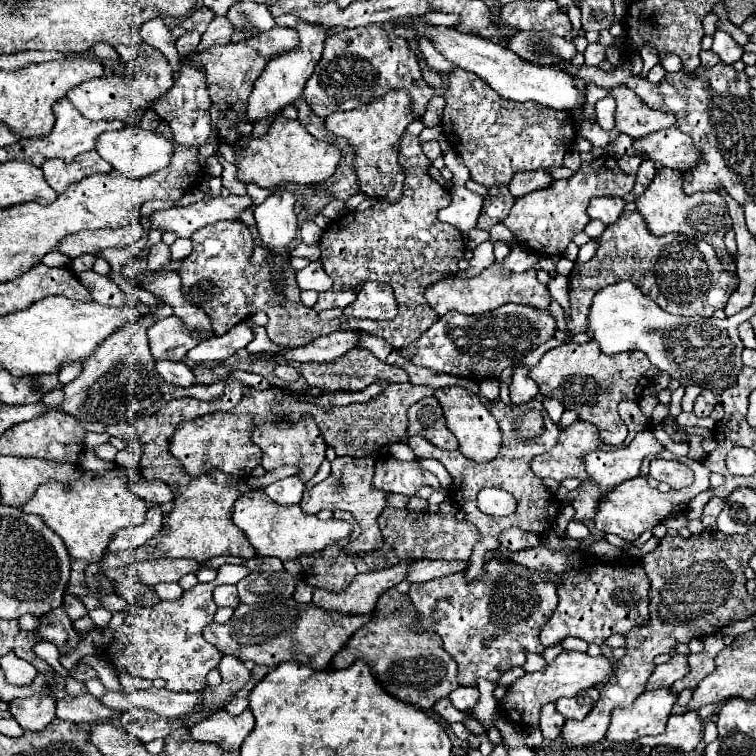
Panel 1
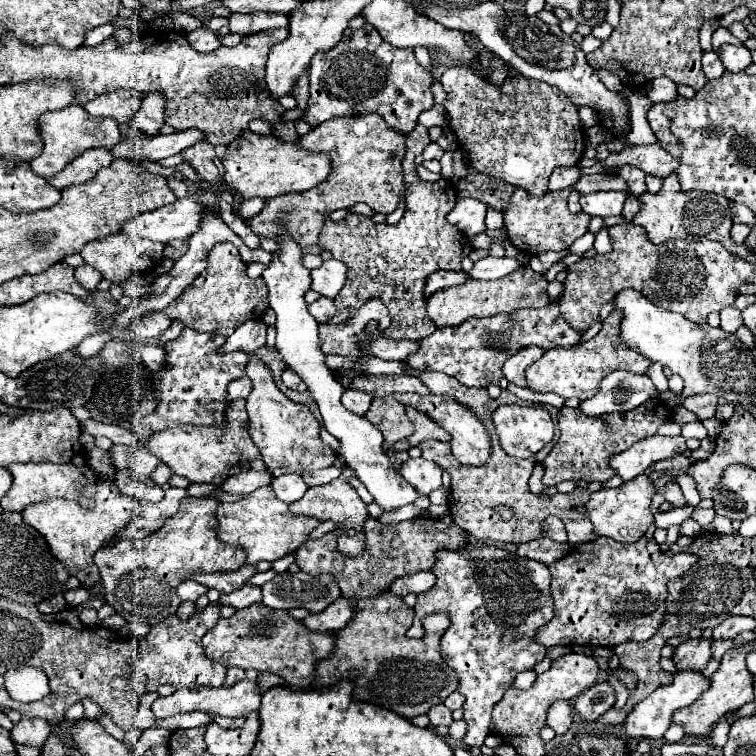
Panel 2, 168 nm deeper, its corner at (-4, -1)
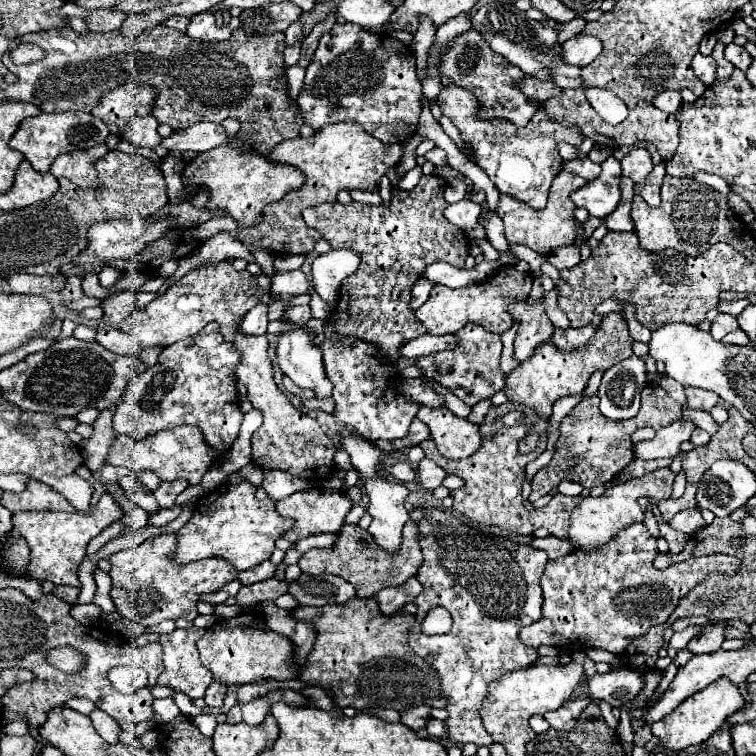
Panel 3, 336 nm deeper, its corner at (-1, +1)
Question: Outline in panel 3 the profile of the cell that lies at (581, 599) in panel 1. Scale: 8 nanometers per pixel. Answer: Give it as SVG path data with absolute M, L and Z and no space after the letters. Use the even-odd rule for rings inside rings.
M634 523L634 525L626 527L626 529L622 529L610 543L606 543L606 545L602 545L602 547L574 549L568 557L560 557L560 559L556 559L556 561L548 561L548 565L546 565L542 577L540 577L540 587L542 587L542 595L544 595L542 619L536 621L536 623L532 623L532 625L528 625L528 627L522 627L522 629L520 629L520 641L522 641L524 645L528 645L528 647L534 647L534 649L538 649L540 645L566 647L566 649L572 649L572 651L586 651L586 649L590 649L590 647L598 647L598 649L606 649L606 651L610 651L610 653L624 653L626 647L632 643L632 639L644 635L644 633L646 633L650 627L654 627L654 625L666 623L666 621L670 619L672 611L678 607L680 599L682 599L690 589L694 589L696 585L700 585L710 573L722 573L722 575L734 577L734 575L738 573L738 569L740 569L740 559L736 559L736 557L730 557L730 555L706 555L706 557L692 557L692 559L688 559L688 561L684 561L684 563L676 563L676 565L670 565L668 569L660 571L660 569L656 569L656 567L652 565L656 553L658 553L658 549L656 549L656 539L648 533L646 525L644 525L644 523Z

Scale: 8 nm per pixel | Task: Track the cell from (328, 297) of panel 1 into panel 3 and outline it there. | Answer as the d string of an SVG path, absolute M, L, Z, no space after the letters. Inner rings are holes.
M308 305L290 307L290 309L286 309L284 319L286 319L286 321L294 321L296 325L306 325L306 321L310 319L310 307L308 307Z

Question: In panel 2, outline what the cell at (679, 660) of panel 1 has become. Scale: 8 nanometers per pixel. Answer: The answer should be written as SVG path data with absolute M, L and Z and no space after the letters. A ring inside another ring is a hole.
M687 639L683 641L673 655L673 663L677 671L693 669L693 671L703 671L707 661L711 659L711 641L709 639Z

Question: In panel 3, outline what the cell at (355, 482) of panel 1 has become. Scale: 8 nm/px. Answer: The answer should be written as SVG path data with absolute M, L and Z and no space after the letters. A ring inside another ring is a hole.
M314 489L314 491L298 491L282 501L276 503L276 511L282 515L282 517L290 517L294 519L294 527L290 531L286 531L282 537L288 539L288 541L300 541L304 537L310 537L310 535L316 535L316 533L324 533L324 531L338 531L344 523L344 517L346 513L352 509L352 503L350 499L340 493L340 491L330 491L330 489Z

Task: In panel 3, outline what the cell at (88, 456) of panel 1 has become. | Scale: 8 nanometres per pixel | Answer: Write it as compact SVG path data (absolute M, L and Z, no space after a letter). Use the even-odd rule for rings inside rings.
M130 473L128 477L120 479L120 487L124 489L124 495L126 495L134 505L138 505L140 509L144 509L146 513L156 513L156 511L162 509L162 507L158 505L158 501L154 499L152 491L148 491L148 489L138 481L136 475Z

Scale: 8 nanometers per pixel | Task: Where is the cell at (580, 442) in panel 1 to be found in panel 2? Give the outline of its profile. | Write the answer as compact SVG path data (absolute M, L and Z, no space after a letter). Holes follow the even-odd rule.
M651 399L649 403L643 403L641 407L635 407L633 411L611 413L607 414L607 417L587 417L579 409L563 407L559 411L557 421L561 427L561 437L551 449L551 453L543 459L543 467L545 467L543 483L547 487L557 485L567 479L603 483L609 477L613 477L613 469L607 463L609 457L625 451L627 447L631 447L633 443L649 435L655 435L659 425L667 421L667 405L661 399ZM605 423L611 423L611 429L607 429Z

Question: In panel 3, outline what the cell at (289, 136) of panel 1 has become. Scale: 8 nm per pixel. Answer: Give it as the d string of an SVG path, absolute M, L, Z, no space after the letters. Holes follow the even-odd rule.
M236 143L212 149L196 155L184 169L186 183L182 189L182 201L192 199L192 189L206 189L210 199L206 203L208 211L224 211L242 227L254 227L262 221L262 209L270 203L280 201L286 193L302 187L302 173L290 165L274 165L256 153L238 153Z

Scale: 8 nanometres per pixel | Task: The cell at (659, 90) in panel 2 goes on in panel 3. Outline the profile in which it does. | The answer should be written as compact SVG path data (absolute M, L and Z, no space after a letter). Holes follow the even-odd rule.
M662 91L656 99L654 105L658 105L658 109L666 111L666 113L676 113L682 105L682 97L678 91Z

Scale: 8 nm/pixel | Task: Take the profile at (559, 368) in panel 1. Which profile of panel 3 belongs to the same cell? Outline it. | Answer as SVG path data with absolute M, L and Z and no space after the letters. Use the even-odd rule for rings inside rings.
M608 313L604 315L600 331L596 331L596 335L590 337L588 345L584 345L582 349L578 347L576 351L564 353L552 341L544 341L542 345L538 345L538 349L532 353L530 359L522 361L514 371L510 371L504 377L502 391L506 393L508 401L526 405L538 417L548 419L552 415L552 405L560 397L582 393L594 371L610 369L612 365L616 365L626 357L632 357L632 337L628 333L628 325L620 315Z

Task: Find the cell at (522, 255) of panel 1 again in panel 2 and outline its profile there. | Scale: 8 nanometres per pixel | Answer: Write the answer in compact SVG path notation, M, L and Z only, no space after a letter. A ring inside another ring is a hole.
M485 257L481 261L477 261L473 265L473 269L469 271L469 275L473 279L499 279L499 277L505 277L513 271L517 271L521 267L521 263L513 257Z

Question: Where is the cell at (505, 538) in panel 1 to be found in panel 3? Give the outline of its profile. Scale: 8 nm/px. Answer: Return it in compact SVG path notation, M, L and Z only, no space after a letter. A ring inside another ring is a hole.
M544 537L544 539L534 539L532 545L536 549L542 549L548 553L550 559L558 559L558 557L566 557L574 551L574 547L570 545L568 539L558 539L558 537Z

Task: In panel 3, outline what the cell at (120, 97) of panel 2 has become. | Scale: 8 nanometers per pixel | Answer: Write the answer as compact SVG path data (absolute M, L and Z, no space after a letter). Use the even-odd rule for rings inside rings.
M130 81L106 93L92 115L102 119L108 125L110 133L122 137L134 117L152 113L154 99L156 89L152 85Z

